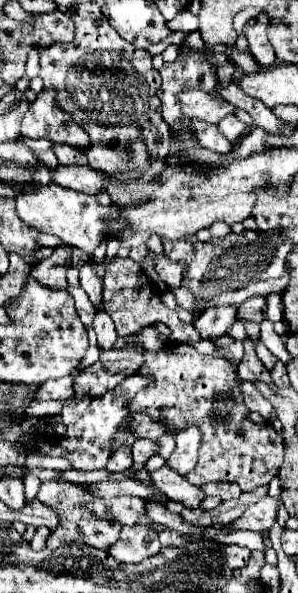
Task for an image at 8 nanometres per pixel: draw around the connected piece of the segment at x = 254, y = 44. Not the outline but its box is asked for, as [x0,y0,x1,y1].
[245,21,277,67]

